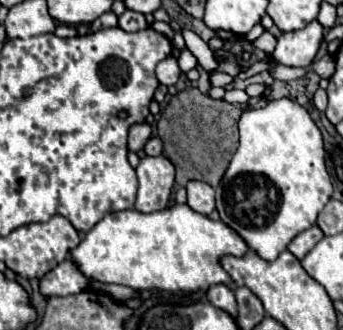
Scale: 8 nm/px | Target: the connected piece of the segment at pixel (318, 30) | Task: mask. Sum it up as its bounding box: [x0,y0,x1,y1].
[238,21,324,79]

